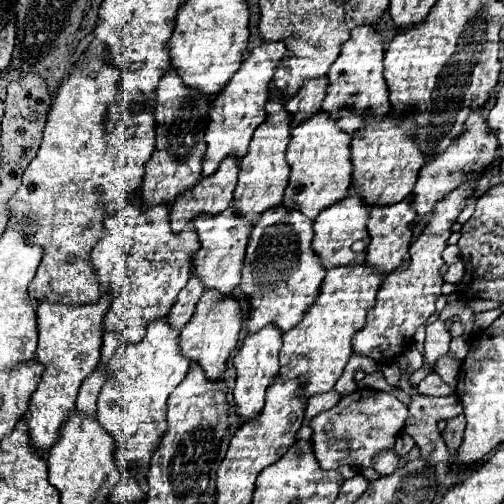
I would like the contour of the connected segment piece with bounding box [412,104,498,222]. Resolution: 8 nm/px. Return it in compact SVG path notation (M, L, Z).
M486 104L484 108L476 108L476 112L472 112L472 116L468 116L468 120L464 122L464 132L462 132L456 140L452 140L452 144L450 144L444 152L432 156L432 158L422 166L420 176L418 176L418 182L416 182L414 190L412 190L412 194L414 194L412 206L414 206L414 210L418 212L416 222L418 222L424 214L432 212L434 204L436 204L438 200L442 200L446 194L450 194L450 192L466 178L468 172L482 172L482 170L496 158L498 136L496 136L496 132L492 132L492 130L488 128L488 120L486 120L488 110L490 110L488 104Z

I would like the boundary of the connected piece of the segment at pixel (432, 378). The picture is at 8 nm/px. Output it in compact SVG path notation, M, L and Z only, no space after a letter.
M428 374L418 386L420 394L430 394L430 396L448 396L452 394L452 390L444 384L444 380L438 374Z

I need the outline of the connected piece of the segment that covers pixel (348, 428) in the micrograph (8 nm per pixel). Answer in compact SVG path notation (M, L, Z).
M370 388L354 390L352 394L342 396L334 408L320 412L318 416L312 418L310 428L314 430L312 436L314 454L324 470L336 470L342 464L358 468L372 466L374 454L394 446L394 440L402 430L406 416L408 416L406 404L402 404L394 394Z

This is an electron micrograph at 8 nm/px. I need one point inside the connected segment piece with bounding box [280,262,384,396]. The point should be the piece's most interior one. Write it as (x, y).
(315, 351)

